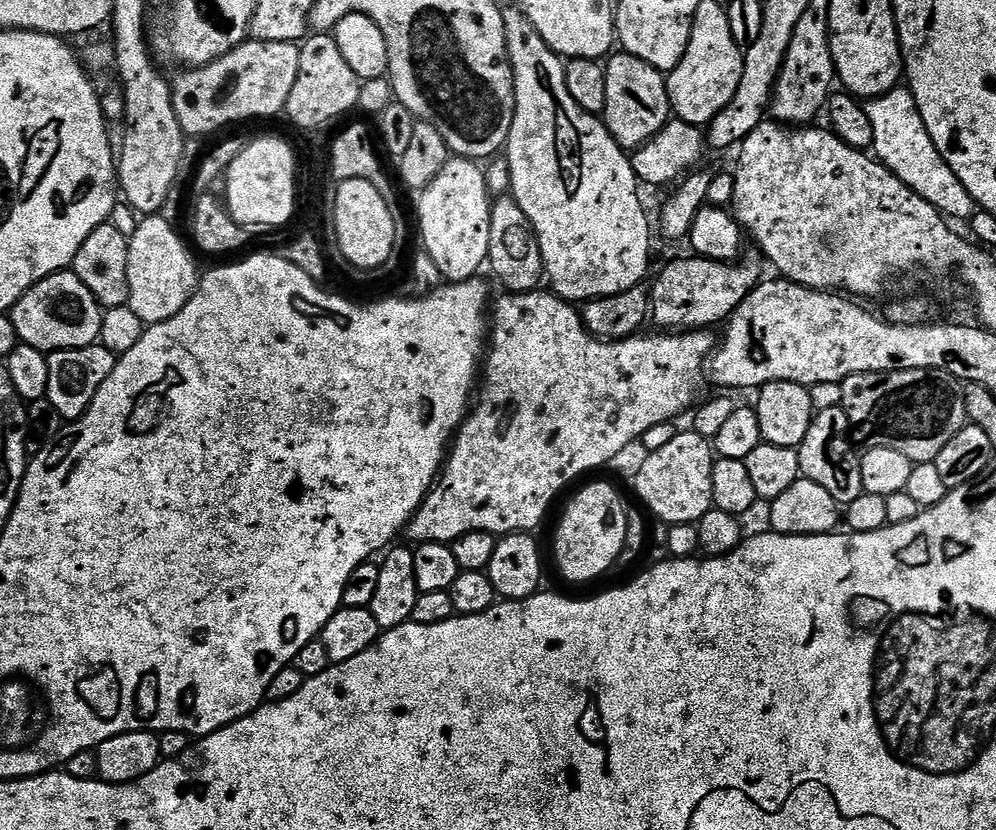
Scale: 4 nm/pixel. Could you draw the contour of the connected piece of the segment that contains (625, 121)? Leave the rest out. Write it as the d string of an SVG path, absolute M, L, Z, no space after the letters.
M623 50L607 57L604 73L606 74L606 106L602 113L604 125L621 148L625 150L641 148L646 141L653 140L667 126L673 115L665 73L642 62L642 58L631 56L629 52Z

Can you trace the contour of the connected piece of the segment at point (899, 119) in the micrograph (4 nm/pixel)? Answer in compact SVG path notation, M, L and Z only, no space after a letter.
M897 86L881 96L871 97L864 104L866 114L870 118L870 126L874 126L875 159L885 164L899 180L906 182L914 194L918 194L930 206L934 206L940 215L949 221L971 221L972 215L978 211L976 199L958 182L954 170L938 154L938 146L930 138L930 130L926 130L926 122L922 122L922 114L918 110L916 100L912 97L912 89Z

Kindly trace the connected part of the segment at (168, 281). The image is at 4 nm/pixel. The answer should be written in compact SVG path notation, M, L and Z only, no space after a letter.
M152 214L131 233L128 241L128 304L151 326L166 322L186 306L198 287L196 260L172 229L173 221L160 214Z

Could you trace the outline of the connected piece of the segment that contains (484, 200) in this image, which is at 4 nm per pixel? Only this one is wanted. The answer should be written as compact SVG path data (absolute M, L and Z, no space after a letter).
M452 158L440 173L419 193L416 220L420 223L423 251L436 264L445 281L471 280L489 259L493 197L484 177L484 168L475 160Z

